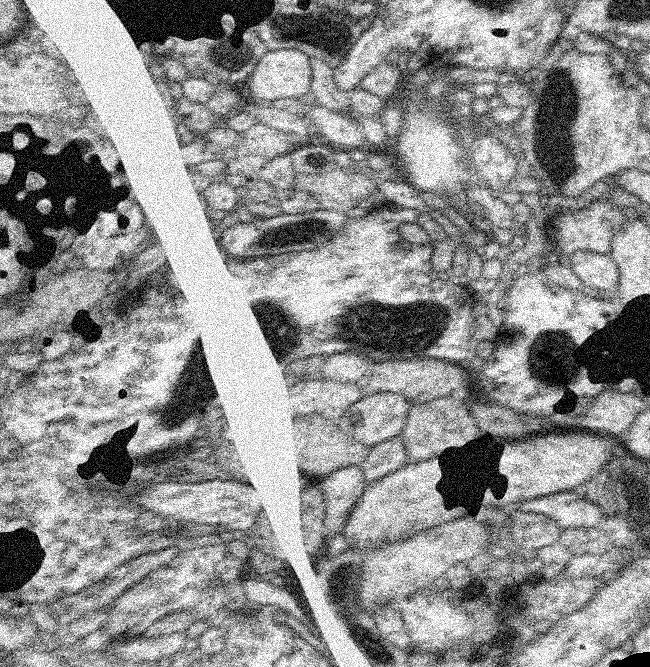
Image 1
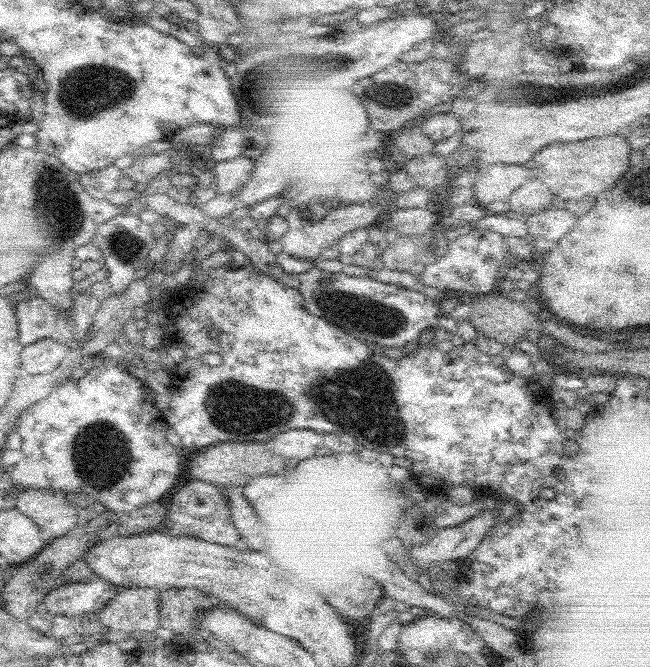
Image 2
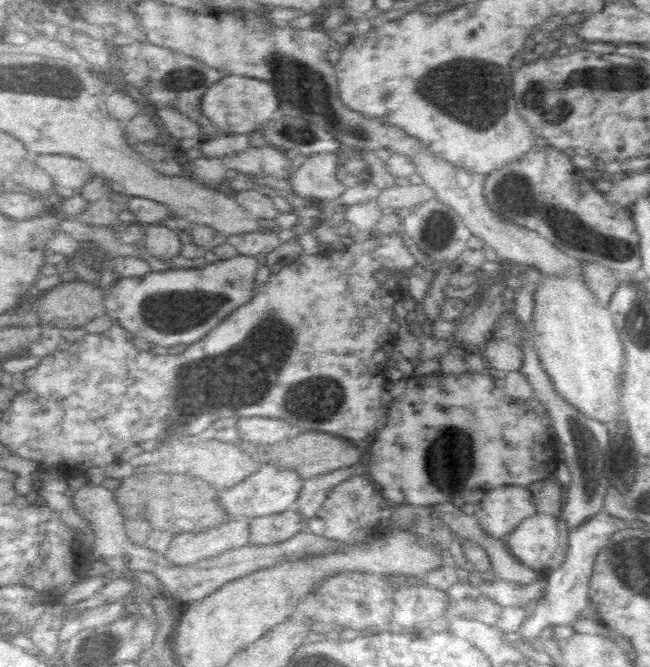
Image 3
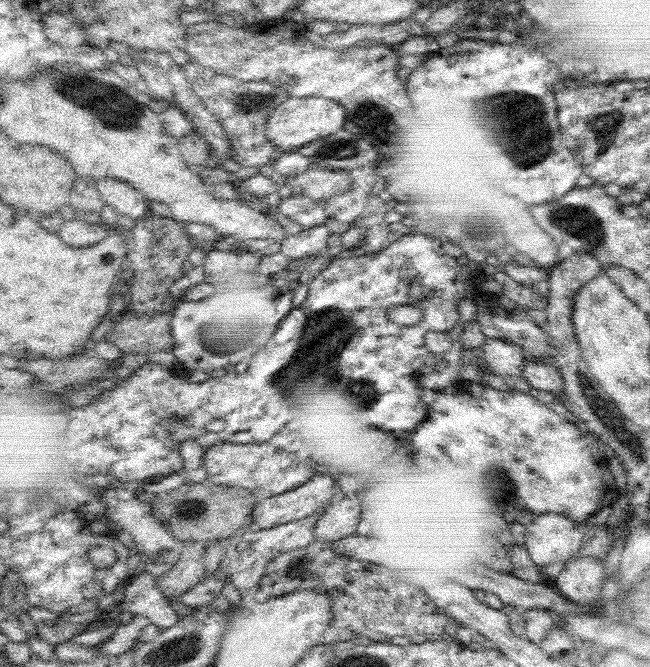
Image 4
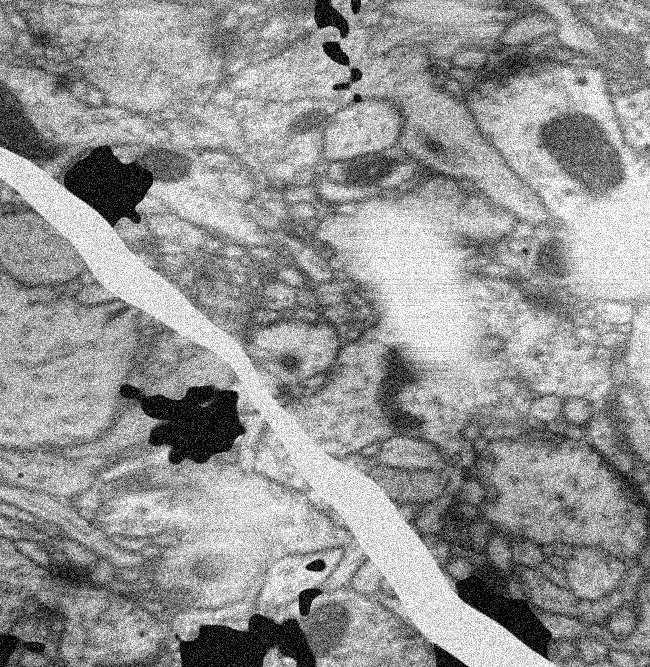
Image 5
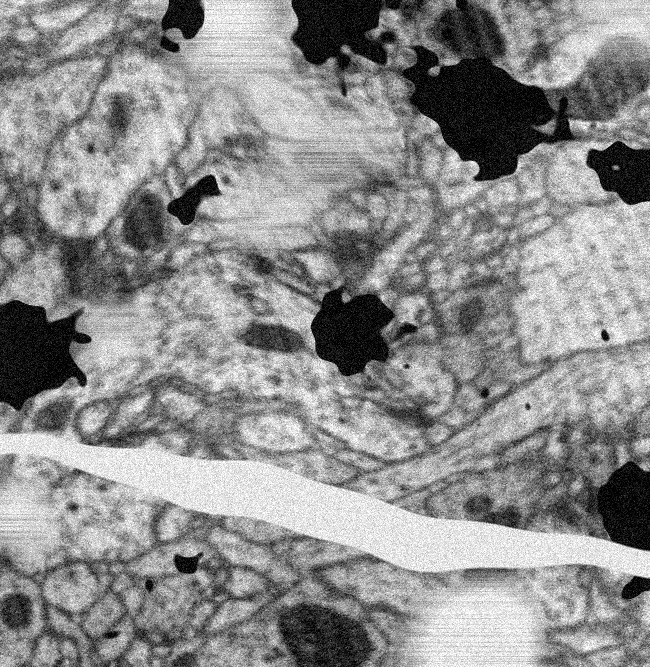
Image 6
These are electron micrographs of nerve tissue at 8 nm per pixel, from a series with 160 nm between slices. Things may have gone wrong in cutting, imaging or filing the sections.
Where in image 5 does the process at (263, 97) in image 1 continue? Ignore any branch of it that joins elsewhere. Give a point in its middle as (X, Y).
(364, 128)

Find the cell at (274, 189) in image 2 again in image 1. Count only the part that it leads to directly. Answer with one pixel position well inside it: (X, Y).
(322, 88)

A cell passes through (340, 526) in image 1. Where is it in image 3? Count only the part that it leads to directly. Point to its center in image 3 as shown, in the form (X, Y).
(270, 531)

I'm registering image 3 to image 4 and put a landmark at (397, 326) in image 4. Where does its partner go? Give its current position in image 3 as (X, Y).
(358, 329)

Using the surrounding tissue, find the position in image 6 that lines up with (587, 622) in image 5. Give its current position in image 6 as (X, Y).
(79, 633)

